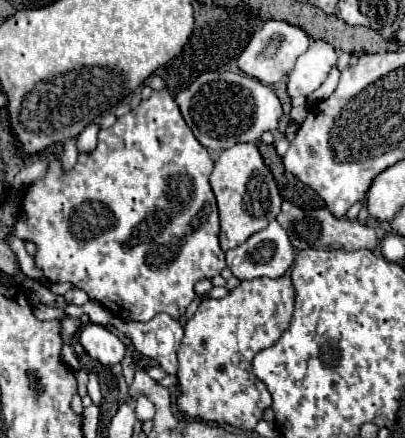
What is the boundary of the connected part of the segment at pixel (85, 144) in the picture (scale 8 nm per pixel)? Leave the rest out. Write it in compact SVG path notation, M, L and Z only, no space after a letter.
M89 125L85 127L79 137L77 137L77 149L79 153L89 153L95 149L97 145L97 133L99 133L99 127L97 125Z

